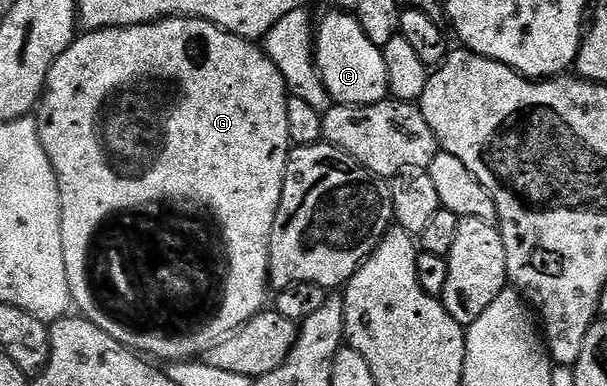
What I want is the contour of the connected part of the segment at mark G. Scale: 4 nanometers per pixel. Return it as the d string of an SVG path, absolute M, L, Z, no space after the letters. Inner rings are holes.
M162 18L159 22L147 22L141 26L115 26L109 30L90 30L81 33L77 37L76 41L73 42L70 48L66 48L66 52L62 52L62 56L58 56L56 63L50 68L48 73L48 84L44 87L44 93L42 95L42 101L38 106L38 125L40 127L40 139L42 140L42 148L46 148L46 156L50 160L50 164L54 168L56 173L56 179L58 180L58 192L60 193L60 215L62 216L62 260L66 260L66 280L70 284L70 292L72 293L72 301L74 303L75 309L79 311L83 317L91 320L96 326L102 328L102 332L107 334L113 334L118 340L118 344L122 344L127 348L127 350L134 350L137 354L141 356L147 356L149 359L155 360L160 364L171 364L173 362L186 362L189 360L199 359L201 356L207 355L210 348L214 348L218 343L220 343L223 338L228 338L234 331L236 331L240 326L245 326L246 323L250 321L253 316L260 313L261 310L265 309L267 300L270 298L270 283L268 280L268 245L272 239L272 229L274 228L274 220L276 219L276 213L278 212L278 204L280 203L280 197L282 196L282 184L284 183L284 177L286 176L286 164L288 163L288 152L290 149L290 124L286 120L286 104L289 99L289 91L287 82L284 79L282 72L275 66L274 62L268 58L268 55L255 41L249 40L247 38L239 38L236 34L231 34L226 32L222 28L218 28L214 23L207 22L204 18ZM164 202L197 202L200 206L205 206L210 213L216 217L216 222L220 225L220 234L224 237L223 249L226 251L226 277L224 278L224 289L222 291L222 297L220 300L219 307L215 314L211 318L207 319L197 329L195 332L185 333L183 336L165 336L160 332L134 332L133 327L127 324L116 324L116 327L112 327L111 321L106 321L106 314L103 309L96 310L96 298L92 295L92 286L88 283L88 249L92 246L92 238L97 237L98 231L103 227L104 223L108 221L109 218L117 215L123 214L125 212L131 212L133 210L138 210L141 208L152 208L157 204L168 204Z

